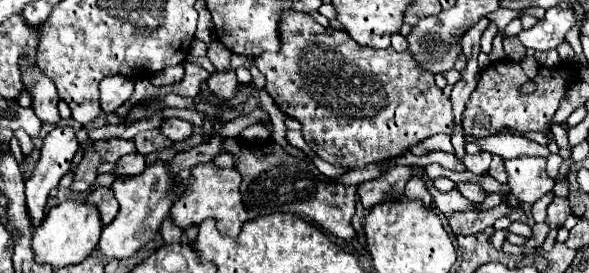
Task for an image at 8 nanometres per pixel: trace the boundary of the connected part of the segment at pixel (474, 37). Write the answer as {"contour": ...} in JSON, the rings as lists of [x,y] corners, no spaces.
{"contour":[[[488,17],[480,19],[472,29],[468,29],[462,37],[460,37],[460,45],[462,45],[462,51],[464,55],[468,57],[468,65],[466,65],[466,71],[478,71],[478,63],[476,63],[476,57],[480,53],[480,37],[484,33],[484,29],[488,27]]]}

